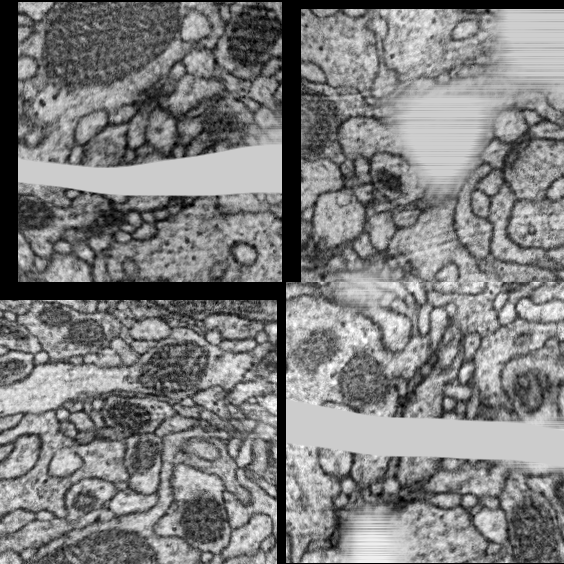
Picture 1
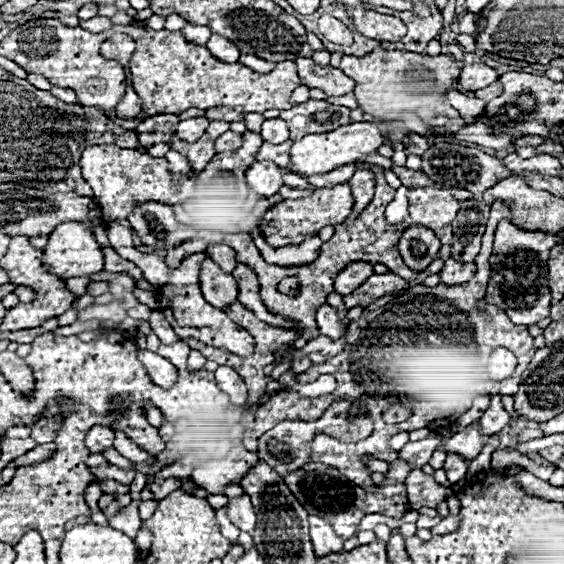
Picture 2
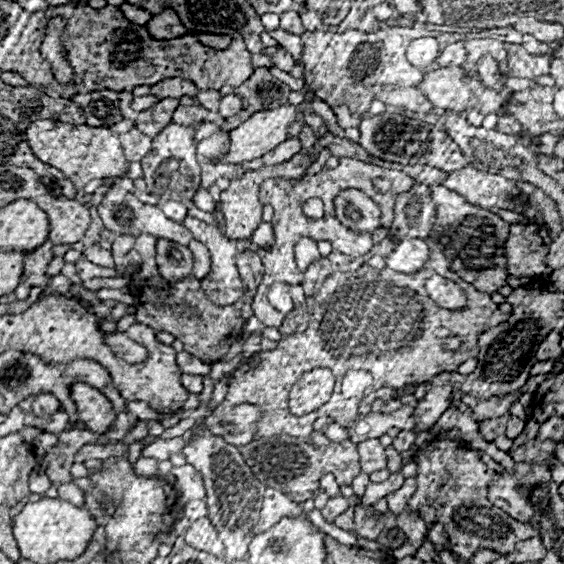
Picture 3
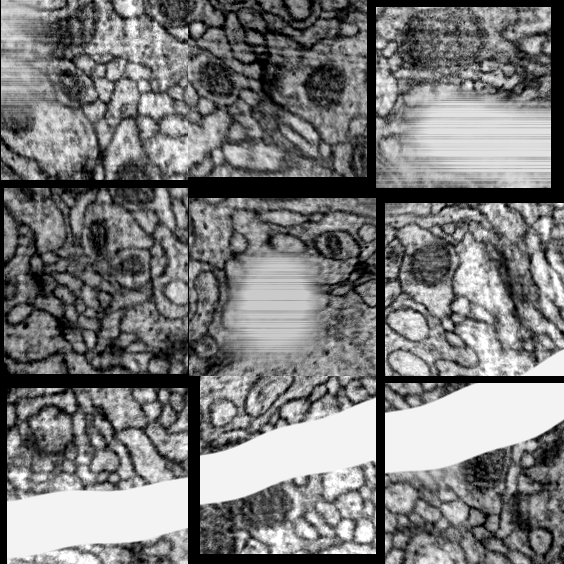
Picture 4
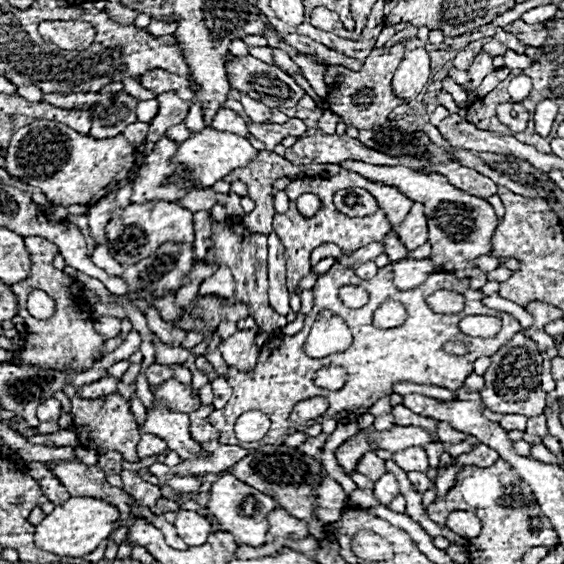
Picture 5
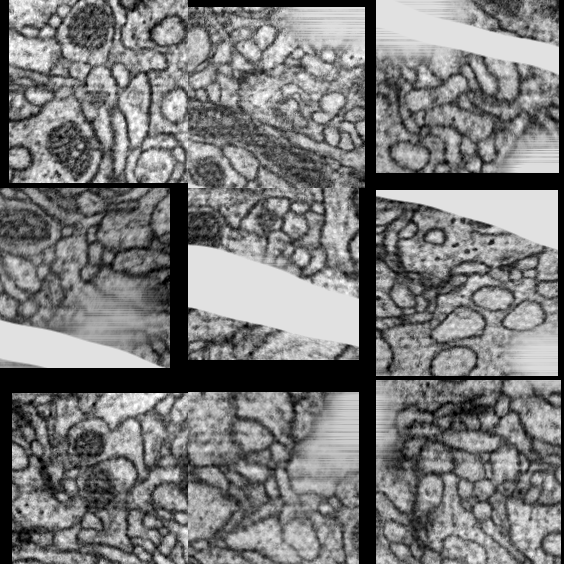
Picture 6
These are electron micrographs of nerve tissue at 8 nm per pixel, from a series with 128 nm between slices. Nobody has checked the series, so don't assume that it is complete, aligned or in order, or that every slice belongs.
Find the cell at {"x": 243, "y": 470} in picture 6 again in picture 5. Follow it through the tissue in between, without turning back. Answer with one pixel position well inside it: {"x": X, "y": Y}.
{"x": 223, "y": 456}

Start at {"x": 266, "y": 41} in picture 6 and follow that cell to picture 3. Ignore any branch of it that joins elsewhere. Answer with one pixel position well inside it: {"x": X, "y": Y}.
{"x": 455, "y": 55}

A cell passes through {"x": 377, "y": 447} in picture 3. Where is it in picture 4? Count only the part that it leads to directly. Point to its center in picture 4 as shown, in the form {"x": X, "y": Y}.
{"x": 351, "y": 506}

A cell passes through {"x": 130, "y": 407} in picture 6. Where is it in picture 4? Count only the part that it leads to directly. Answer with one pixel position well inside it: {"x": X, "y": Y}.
{"x": 187, "y": 157}

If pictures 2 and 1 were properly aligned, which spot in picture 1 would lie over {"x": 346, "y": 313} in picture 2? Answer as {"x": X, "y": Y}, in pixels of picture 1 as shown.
{"x": 6, "y": 562}

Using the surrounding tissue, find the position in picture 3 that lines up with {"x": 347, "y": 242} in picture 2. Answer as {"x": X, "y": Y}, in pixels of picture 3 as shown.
{"x": 293, "y": 219}

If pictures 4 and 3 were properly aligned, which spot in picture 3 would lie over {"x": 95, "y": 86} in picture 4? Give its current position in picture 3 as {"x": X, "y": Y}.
{"x": 130, "y": 109}

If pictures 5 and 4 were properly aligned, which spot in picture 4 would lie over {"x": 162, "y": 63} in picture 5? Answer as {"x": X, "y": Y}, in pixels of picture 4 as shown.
{"x": 121, "y": 46}

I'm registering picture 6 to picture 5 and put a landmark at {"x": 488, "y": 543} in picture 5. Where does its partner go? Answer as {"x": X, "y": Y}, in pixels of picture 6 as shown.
{"x": 30, "y": 178}

